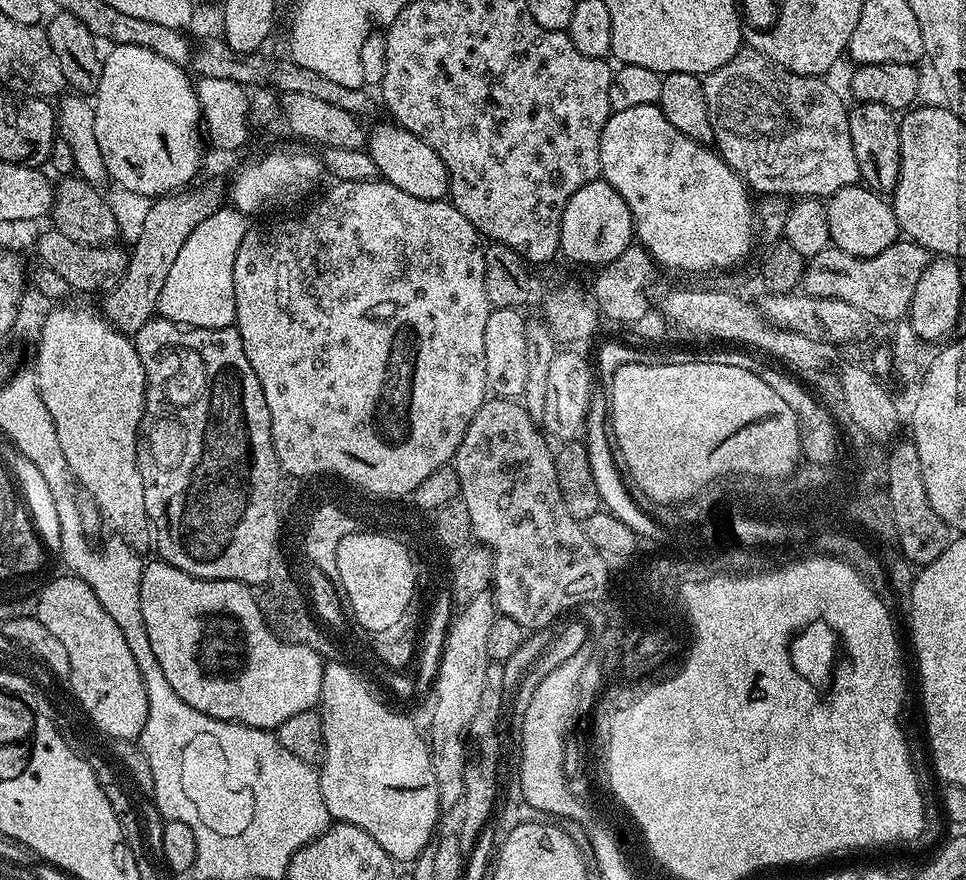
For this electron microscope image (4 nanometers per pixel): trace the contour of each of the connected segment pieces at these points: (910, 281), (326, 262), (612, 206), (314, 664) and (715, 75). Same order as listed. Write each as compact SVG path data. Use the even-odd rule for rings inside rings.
M907 238L897 239L896 243L886 246L882 254L870 258L851 256L840 248L829 246L807 257L802 292L814 298L848 302L871 319L873 316L876 320L903 321L914 298L914 286L918 286L918 278L922 276L922 270L926 270L929 259L929 252Z
M383 178L363 180L362 182L346 182L345 180L333 183L333 188L305 214L304 220L284 220L281 224L268 224L265 228L249 227L242 238L242 246L238 246L238 254L234 258L234 298L236 299L236 322L234 327L240 331L242 346L246 350L246 362L254 366L254 374L258 374L258 382L262 386L262 394L266 394L266 406L269 410L270 426L272 427L272 441L280 464L288 465L294 472L314 472L317 469L336 469L352 480L367 485L367 488L388 496L388 486L414 482L416 478L426 474L430 468L430 450L422 446L422 424L450 424L450 436L464 436L474 418L474 414L483 406L489 395L488 379L486 378L486 318L490 305L486 298L486 278L484 277L484 249L482 237L465 216L457 210L447 199L427 200L414 198L414 194L406 194L398 190L391 182Z
M602 178L586 182L566 202L566 210L562 210L560 223L560 252L568 260L576 264L596 264L603 266L614 262L622 250L626 250L634 242L634 229L630 206Z
M159 558L153 560L153 564L150 562L144 564L144 573L140 579L142 622L146 622L150 647L154 649L154 658L158 658L158 666L162 666L162 674L166 674L166 682L174 686L174 694L178 694L178 698L182 698L186 706L194 706L194 710L219 720L233 720L236 724L245 724L251 728L275 730L282 722L286 722L286 718L294 714L311 712L319 705L325 661L314 650L274 635L267 619L260 612L260 607L256 605L256 597L249 585L239 584L233 580L197 580L196 577L170 566L165 560Z
M749 46L741 47L740 53L726 66L718 66L718 70L708 73L703 77L704 93L708 103L708 113L712 123L712 138L715 151L719 152L722 159L744 179L753 193L760 192L764 196L779 196L781 198L827 198L833 196L838 190L842 190L851 184L860 184L860 171L858 170L858 158L854 158L854 142L850 142L850 122L848 121L849 109L844 108L840 96L827 84L827 79L818 76L803 76L787 72L780 65L773 62L763 51L755 52Z

